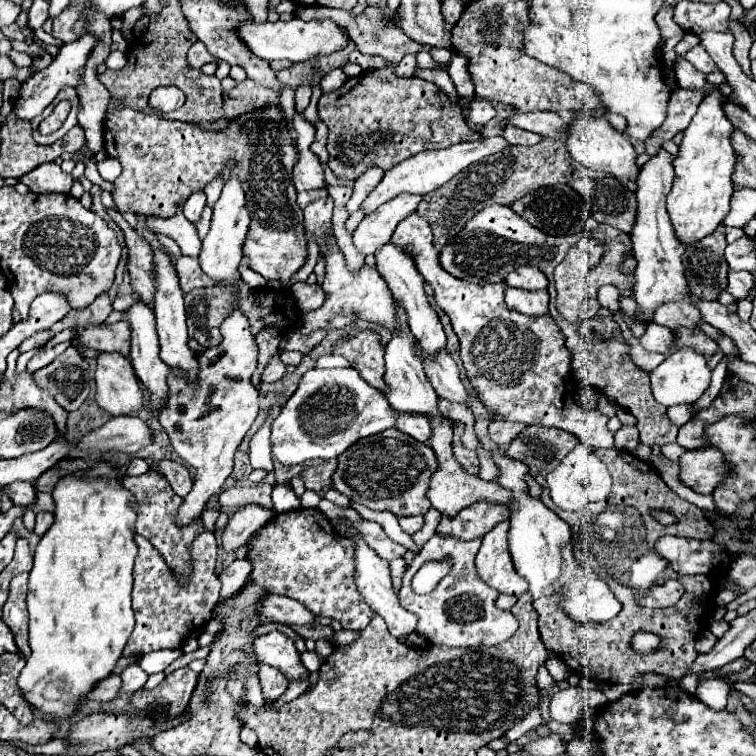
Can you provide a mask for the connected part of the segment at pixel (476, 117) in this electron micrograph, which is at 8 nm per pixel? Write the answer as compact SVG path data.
M474 100L470 102L468 110L466 110L466 122L470 126L484 126L488 120L492 120L496 116L496 110L492 108L492 104L488 100Z

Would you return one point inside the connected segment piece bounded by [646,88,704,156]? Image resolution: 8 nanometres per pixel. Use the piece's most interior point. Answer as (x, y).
(683, 104)

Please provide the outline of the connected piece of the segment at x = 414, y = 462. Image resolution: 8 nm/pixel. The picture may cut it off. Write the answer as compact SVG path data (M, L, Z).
M386 430L358 440L338 456L334 488L370 510L388 510L396 516L424 516L430 510L426 490L430 488L430 478L436 468L438 458L434 458L434 450L430 450L428 444L422 444L400 430Z

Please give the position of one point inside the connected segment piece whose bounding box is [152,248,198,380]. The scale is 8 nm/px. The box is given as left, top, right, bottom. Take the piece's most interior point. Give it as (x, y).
(168, 299)

